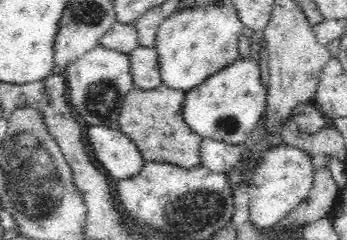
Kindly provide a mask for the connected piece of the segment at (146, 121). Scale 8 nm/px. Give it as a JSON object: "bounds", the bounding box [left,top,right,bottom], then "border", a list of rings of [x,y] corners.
{"bounds":[117,83,203,171],"border":[[[162,83],[156,89],[132,88],[121,103],[117,120],[121,131],[128,135],[146,162],[175,165],[195,171],[203,165],[201,145],[203,138],[191,129],[184,115],[186,92],[174,92]]]}

